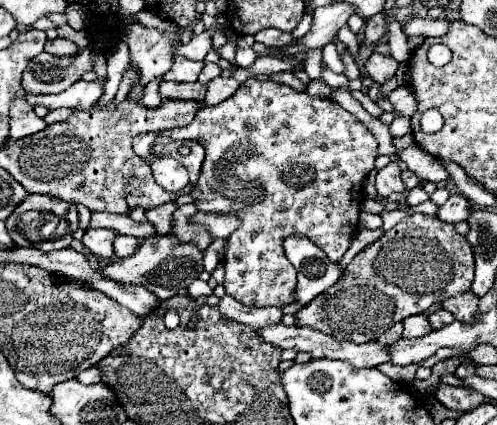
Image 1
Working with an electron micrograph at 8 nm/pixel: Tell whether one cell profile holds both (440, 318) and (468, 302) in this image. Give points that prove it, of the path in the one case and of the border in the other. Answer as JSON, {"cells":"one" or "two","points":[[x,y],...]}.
{"cells":"two","points":[[443,308],[446,309],[446,311],[450,311],[450,313],[454,315],[455,320]]}

